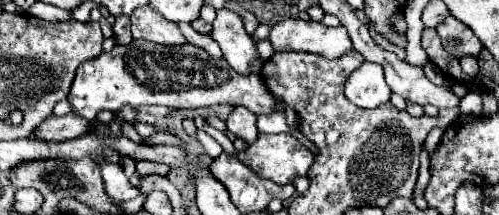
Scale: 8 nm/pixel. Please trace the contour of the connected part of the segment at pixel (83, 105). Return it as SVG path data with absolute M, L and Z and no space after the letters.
M134 39L130 45L114 45L110 53L102 53L82 63L72 81L68 101L72 111L96 119L96 113L108 109L112 113L122 107L140 105L164 105L174 109L198 109L218 103L244 105L252 113L272 113L284 109L264 89L260 75L238 75L230 69L228 61L210 57L202 47L186 45L154 45L142 39Z

